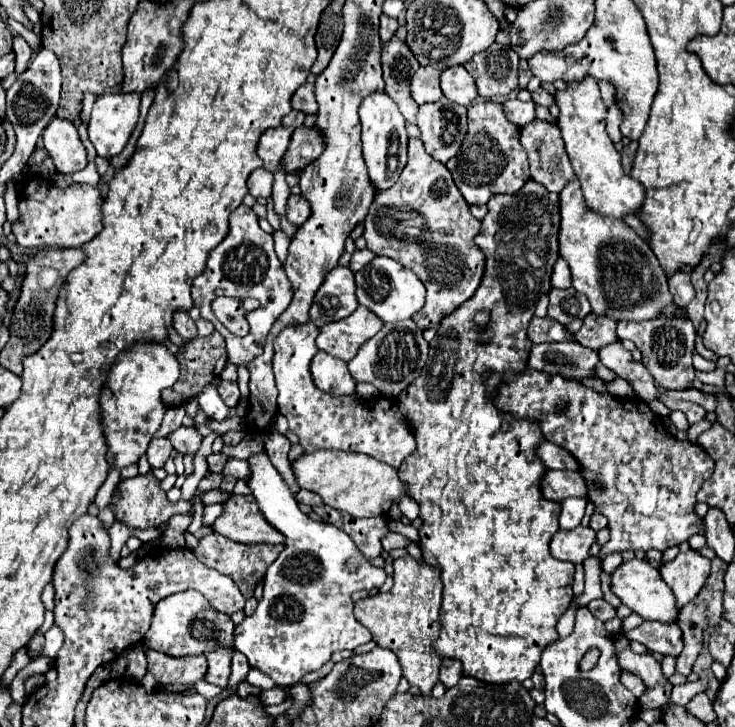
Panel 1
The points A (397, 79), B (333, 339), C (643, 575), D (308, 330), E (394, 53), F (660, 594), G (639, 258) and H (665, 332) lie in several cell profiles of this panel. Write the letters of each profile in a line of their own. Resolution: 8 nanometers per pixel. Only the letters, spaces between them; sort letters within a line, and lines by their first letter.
A E
B
C F
D
G
H

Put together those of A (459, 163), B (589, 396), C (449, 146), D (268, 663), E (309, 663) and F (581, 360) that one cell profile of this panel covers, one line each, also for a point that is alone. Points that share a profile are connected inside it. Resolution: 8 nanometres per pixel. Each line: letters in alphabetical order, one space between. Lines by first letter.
A
B
C
D E
F

